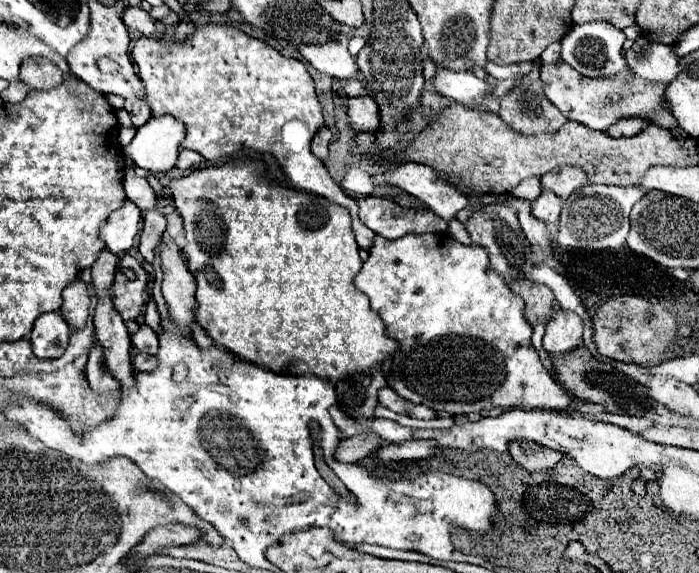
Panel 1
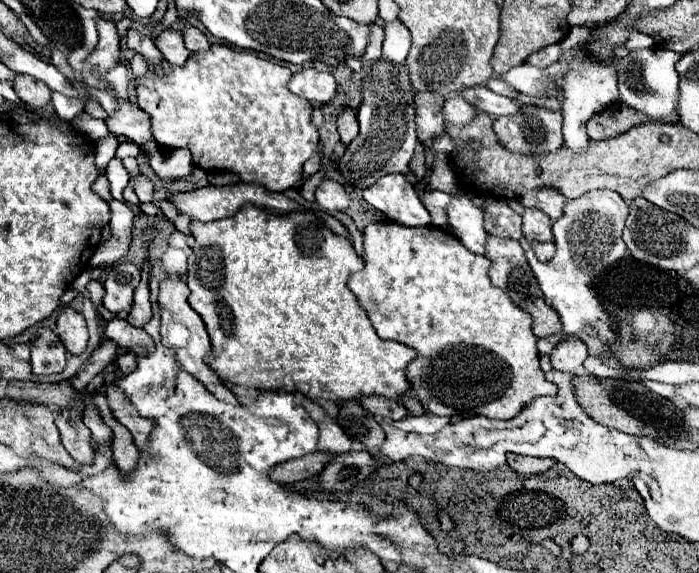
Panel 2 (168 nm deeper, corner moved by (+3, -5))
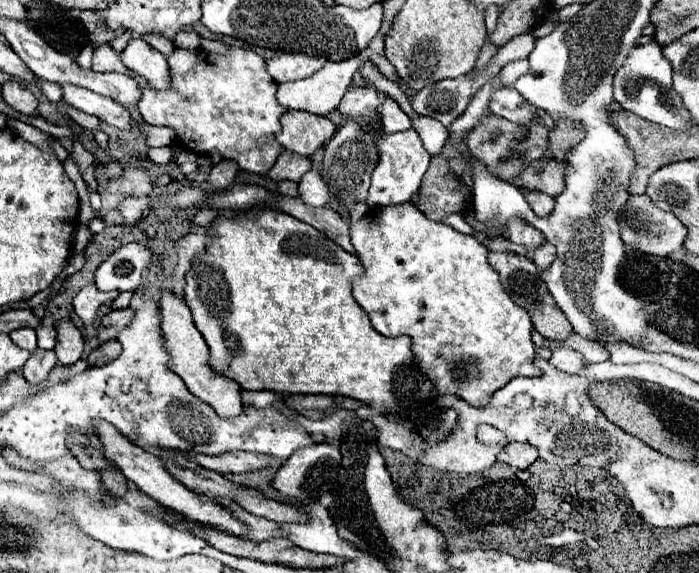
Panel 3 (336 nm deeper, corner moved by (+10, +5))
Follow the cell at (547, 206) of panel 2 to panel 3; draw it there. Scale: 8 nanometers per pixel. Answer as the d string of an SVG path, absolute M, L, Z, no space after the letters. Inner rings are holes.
M530 190L530 192L524 194L524 198L526 198L526 202L530 204L530 208L532 208L538 216L548 216L548 214L552 212L552 208L554 208L554 198L548 196L548 194Z

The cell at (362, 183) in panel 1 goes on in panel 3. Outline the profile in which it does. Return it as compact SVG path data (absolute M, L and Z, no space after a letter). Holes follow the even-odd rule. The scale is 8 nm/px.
M308 170L298 182L298 196L308 206L326 206L330 202L330 190L326 190L326 182L318 170Z

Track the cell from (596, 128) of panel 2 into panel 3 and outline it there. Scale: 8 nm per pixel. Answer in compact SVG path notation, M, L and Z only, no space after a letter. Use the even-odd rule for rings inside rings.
M564 118L556 122L556 128L550 130L550 152L556 160L564 160L562 150L576 146L584 138L582 126L574 126L574 122L566 122Z

